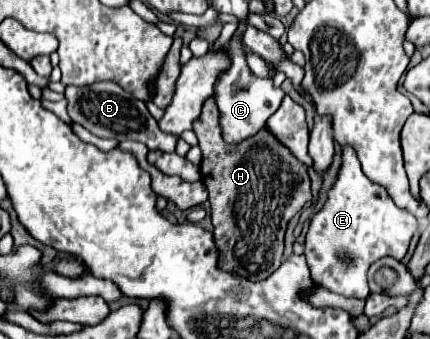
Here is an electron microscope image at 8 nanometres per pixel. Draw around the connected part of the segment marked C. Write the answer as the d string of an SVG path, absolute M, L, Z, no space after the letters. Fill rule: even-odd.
M240 22L234 38L228 44L228 56L232 60L232 66L228 68L228 72L222 74L222 78L218 78L218 86L214 90L214 98L220 110L220 126L226 142L242 142L244 138L254 136L266 124L266 118L270 118L270 114L278 110L278 104L282 104L282 98L286 96L282 88L276 88L272 84L270 78L258 78L246 66L246 60L244 60L246 54L242 52L242 42L240 42L244 28L246 28L246 22Z

